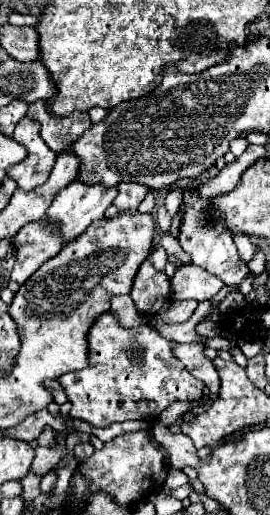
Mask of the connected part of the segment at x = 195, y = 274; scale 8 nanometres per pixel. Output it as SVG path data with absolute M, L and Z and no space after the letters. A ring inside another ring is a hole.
M183 265L175 271L171 279L173 287L173 299L195 299L195 301L205 301L217 295L225 283L211 273L199 269L197 265Z

